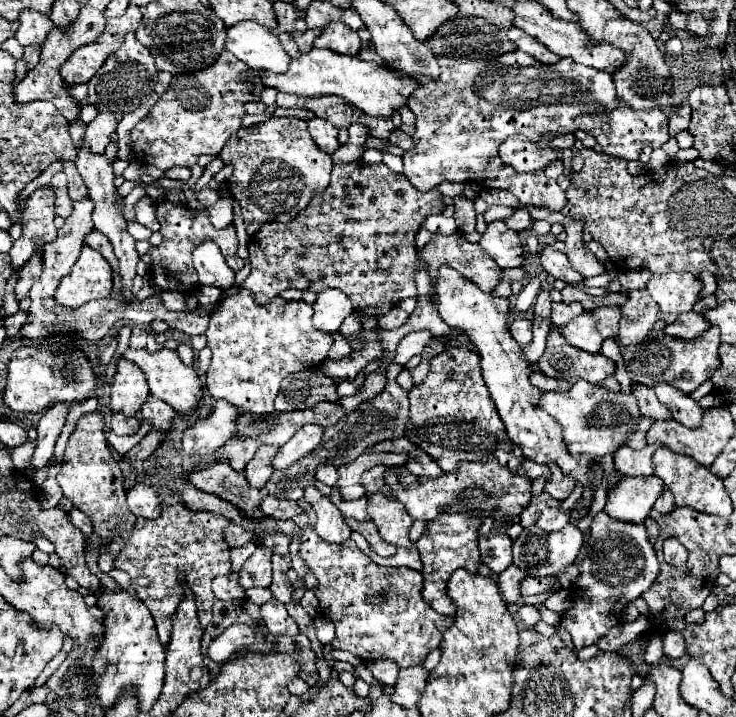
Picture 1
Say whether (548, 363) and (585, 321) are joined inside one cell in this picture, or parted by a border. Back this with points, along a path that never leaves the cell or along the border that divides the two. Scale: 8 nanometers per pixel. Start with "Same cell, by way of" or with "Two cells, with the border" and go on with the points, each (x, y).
Two cells, with the border (556, 329), (561, 333), (561, 336), (564, 336), (564, 341), (568, 341), (575, 348), (584, 350), (589, 354), (600, 353)

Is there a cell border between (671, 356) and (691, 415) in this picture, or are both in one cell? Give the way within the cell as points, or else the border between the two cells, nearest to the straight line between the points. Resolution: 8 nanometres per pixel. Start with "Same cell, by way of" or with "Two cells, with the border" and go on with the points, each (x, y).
Two cells, with the border (653, 387), (655, 384), (658, 383), (669, 383), (672, 384), (675, 388), (681, 390), (681, 392), (685, 392), (685, 394), (691, 395)

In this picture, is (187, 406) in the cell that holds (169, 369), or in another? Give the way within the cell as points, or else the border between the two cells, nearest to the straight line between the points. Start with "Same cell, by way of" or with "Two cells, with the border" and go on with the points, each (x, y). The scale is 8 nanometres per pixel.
Same cell, by way of (184, 388)

